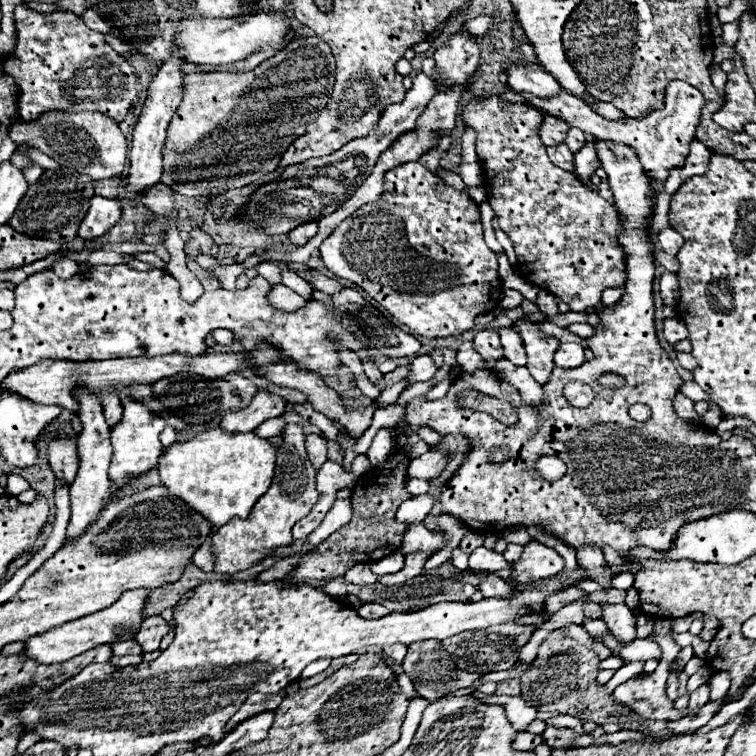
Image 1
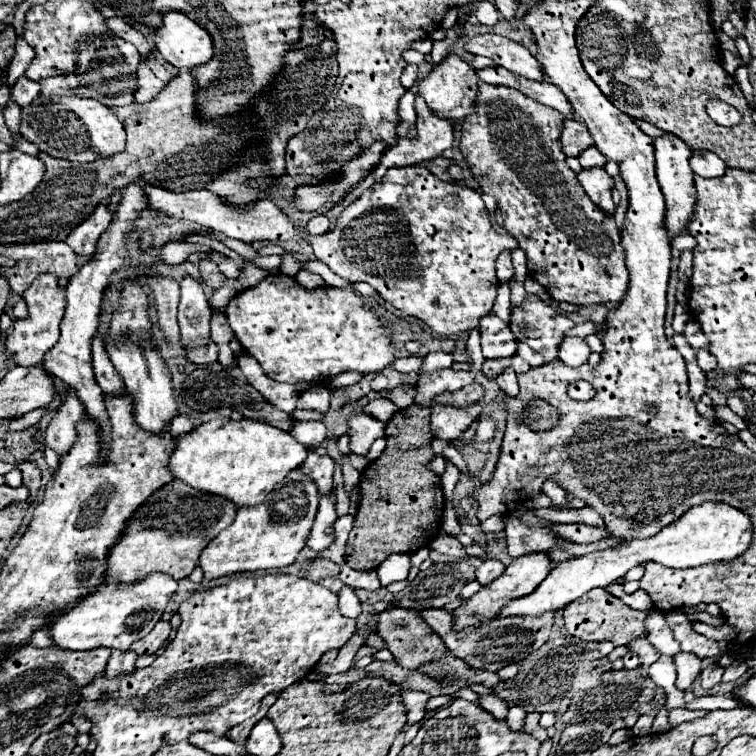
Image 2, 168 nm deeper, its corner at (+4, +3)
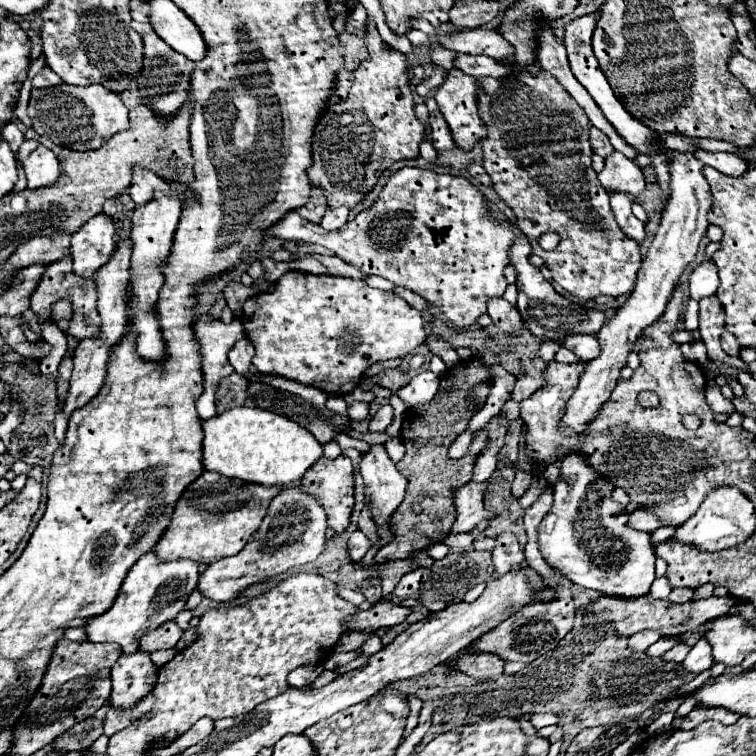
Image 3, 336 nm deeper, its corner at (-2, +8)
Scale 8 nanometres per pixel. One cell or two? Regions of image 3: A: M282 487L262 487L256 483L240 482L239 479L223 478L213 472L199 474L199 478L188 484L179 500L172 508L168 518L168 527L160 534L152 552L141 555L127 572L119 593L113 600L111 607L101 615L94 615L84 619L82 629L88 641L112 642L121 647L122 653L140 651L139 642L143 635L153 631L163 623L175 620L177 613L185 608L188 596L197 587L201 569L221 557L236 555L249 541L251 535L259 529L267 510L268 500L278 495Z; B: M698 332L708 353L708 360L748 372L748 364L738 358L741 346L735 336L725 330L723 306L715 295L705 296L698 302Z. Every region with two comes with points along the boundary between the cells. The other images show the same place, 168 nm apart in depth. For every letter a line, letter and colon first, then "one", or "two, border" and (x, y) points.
A: two, border (151, 553), (160, 561), (188, 558), (201, 568)
B: two, border (724, 329), (719, 338), (720, 346), (728, 354), (737, 357)

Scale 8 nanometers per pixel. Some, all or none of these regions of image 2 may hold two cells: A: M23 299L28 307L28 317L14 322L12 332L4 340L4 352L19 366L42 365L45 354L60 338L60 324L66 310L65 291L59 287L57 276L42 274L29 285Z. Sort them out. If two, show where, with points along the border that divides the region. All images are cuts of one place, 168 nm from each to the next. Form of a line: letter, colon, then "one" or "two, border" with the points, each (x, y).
A: one

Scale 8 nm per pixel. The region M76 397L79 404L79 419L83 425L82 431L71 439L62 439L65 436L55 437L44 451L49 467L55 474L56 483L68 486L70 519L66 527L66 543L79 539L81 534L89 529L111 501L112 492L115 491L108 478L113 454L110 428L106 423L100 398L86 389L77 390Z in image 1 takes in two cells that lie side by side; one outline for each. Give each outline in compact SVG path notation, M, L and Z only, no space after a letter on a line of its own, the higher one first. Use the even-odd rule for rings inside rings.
M86 389L77 390L76 397L79 404L79 419L83 428L79 434L74 435L78 449L78 471L73 482L68 485L70 519L66 527L66 543L79 539L81 534L89 529L111 501L112 492L115 491L108 478L113 454L110 428L106 423L100 398Z
M65 436L55 437L44 454L51 471L55 474L56 483L68 486L77 476L78 449L75 438L62 439L63 437Z

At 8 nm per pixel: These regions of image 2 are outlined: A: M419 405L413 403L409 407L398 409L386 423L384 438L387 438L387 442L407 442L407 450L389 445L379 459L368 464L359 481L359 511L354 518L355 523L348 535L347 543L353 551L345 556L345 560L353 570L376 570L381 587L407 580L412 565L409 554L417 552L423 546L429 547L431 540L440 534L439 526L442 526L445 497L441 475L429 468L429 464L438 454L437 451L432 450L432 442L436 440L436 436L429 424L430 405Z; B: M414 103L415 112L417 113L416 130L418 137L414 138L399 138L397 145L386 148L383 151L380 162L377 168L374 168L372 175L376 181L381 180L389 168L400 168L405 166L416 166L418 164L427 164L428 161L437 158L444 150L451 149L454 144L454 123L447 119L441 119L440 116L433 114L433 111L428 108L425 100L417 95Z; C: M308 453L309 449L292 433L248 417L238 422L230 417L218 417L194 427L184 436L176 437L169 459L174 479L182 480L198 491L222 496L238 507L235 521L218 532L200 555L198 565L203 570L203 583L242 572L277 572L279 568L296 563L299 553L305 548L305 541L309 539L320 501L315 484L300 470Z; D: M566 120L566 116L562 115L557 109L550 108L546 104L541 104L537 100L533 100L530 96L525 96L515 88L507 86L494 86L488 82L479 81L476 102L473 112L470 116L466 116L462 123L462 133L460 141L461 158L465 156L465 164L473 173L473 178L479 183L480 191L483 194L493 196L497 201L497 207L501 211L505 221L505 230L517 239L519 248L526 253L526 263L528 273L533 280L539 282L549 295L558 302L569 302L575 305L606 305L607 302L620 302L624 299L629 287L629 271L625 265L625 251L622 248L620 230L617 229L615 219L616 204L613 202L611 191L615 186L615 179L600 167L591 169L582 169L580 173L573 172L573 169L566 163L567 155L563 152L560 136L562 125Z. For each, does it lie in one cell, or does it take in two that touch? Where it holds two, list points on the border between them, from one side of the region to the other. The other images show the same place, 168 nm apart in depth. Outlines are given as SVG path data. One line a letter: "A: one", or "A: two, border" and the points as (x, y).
A: two, border (408, 554), (401, 552), (392, 553), (375, 569)
B: one
C: two, border (299, 468), (294, 468), (260, 503), (238, 507)
D: two, border (578, 173), (577, 181), (588, 197), (604, 213), (612, 217)

